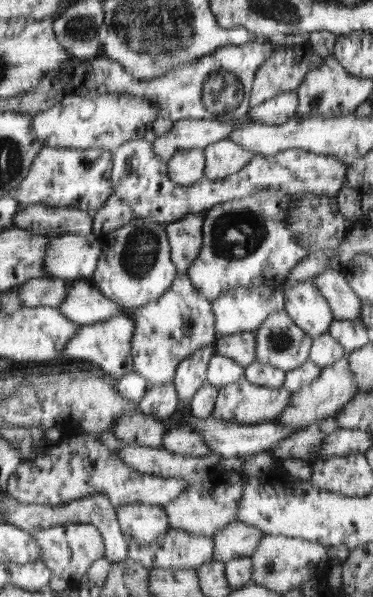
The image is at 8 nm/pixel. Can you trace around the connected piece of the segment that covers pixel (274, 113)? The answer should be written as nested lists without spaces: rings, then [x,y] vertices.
[[[296,92],[284,93],[268,99],[261,106],[251,107],[249,115],[253,123],[280,126],[295,117],[298,106],[299,99]]]

